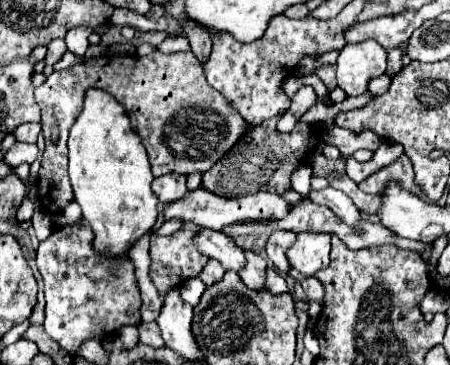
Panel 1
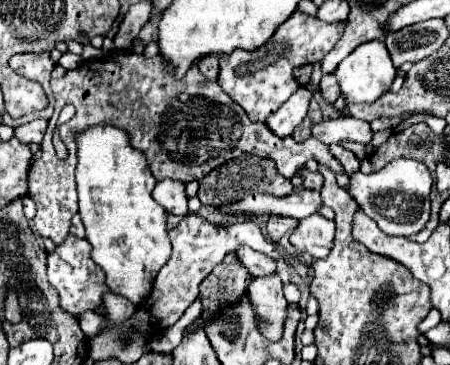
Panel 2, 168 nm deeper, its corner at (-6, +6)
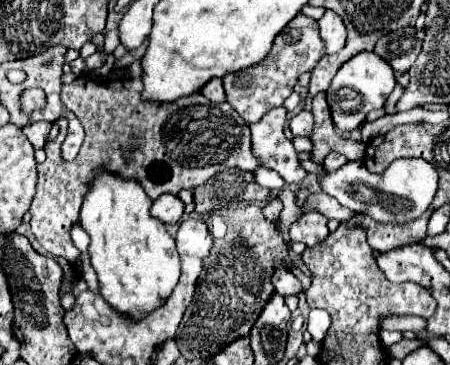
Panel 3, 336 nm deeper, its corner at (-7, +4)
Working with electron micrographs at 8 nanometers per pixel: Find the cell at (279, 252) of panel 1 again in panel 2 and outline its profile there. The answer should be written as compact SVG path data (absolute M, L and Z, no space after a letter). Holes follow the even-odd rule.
M279 215L277 217L269 217L269 221L267 221L267 235L269 235L271 241L279 241L285 233L293 231L297 227L297 223L299 221L291 219L291 217L279 217Z

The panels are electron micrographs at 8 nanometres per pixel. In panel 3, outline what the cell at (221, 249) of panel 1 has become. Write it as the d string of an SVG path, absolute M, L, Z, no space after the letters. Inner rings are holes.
M276 267L276 269L274 269L272 283L274 283L274 287L276 287L276 293L282 295L282 297L300 295L300 293L304 291L304 289L302 289L302 283L300 283L290 271L286 271L284 267Z

